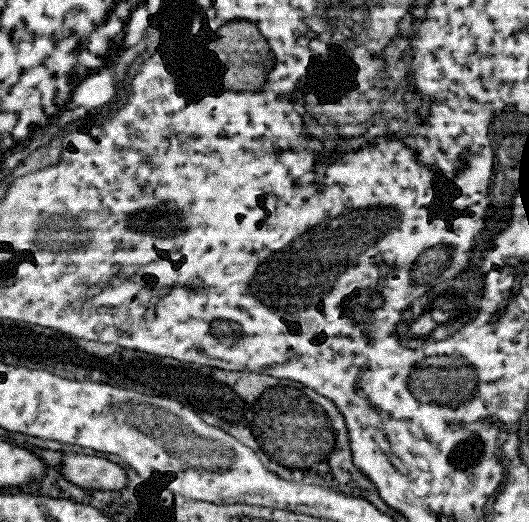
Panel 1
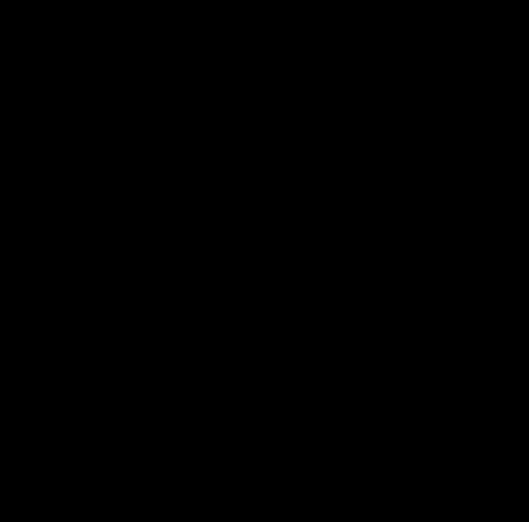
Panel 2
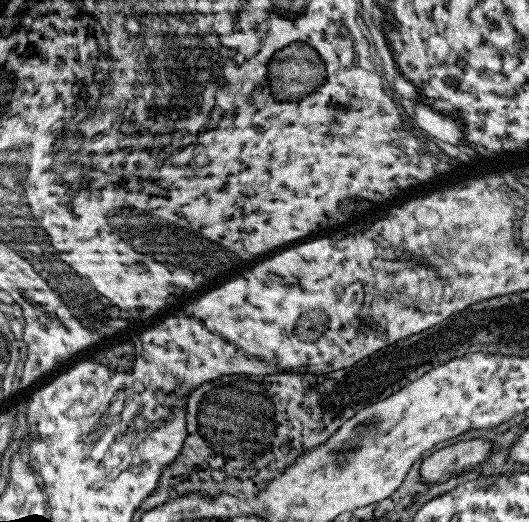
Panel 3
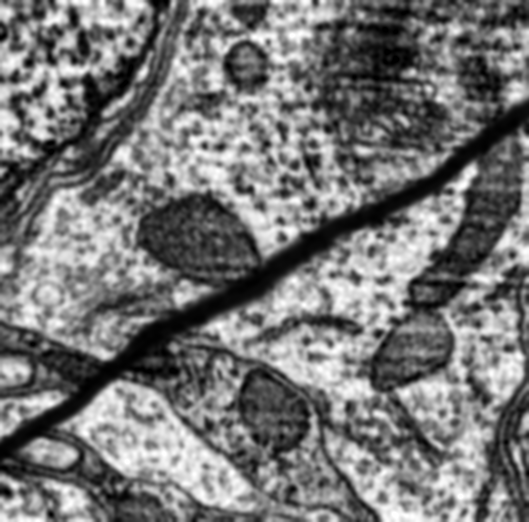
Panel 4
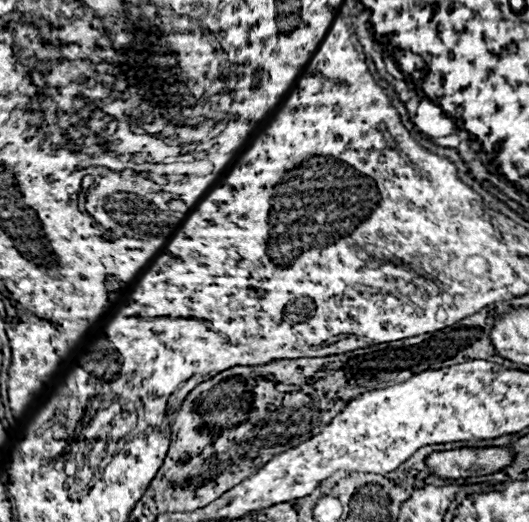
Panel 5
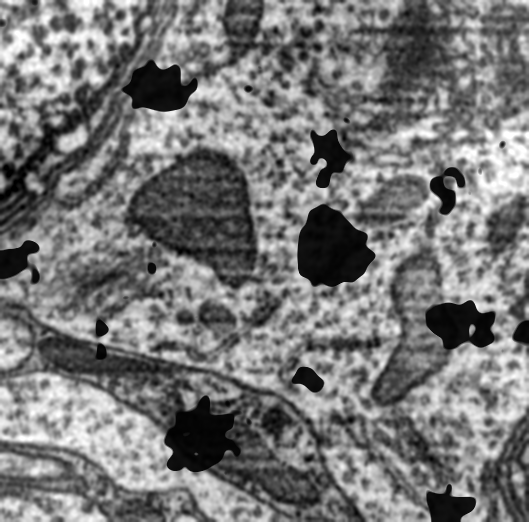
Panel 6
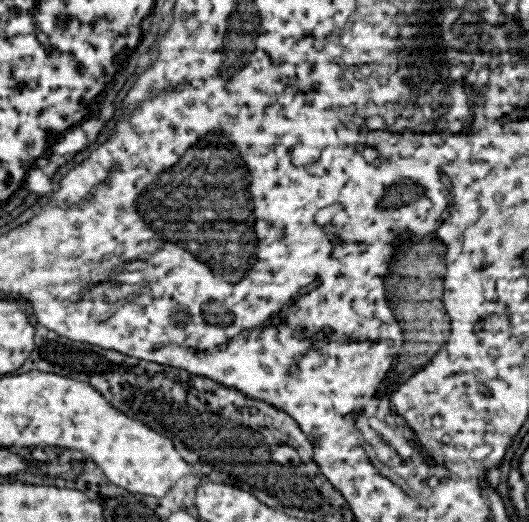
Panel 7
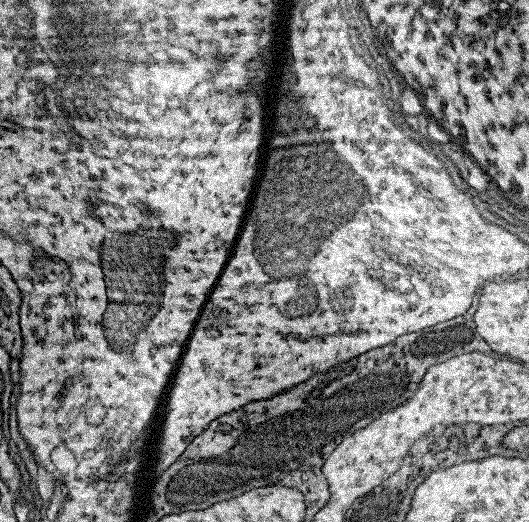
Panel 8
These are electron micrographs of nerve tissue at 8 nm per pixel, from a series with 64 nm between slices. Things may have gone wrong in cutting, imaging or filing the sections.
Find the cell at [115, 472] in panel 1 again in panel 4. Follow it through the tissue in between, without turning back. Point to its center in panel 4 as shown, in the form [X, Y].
[35, 450]

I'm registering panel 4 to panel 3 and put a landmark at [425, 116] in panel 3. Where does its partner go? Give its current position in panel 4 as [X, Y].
[121, 96]

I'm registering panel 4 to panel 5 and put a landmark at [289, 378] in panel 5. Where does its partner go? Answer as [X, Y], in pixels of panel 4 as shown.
[213, 376]

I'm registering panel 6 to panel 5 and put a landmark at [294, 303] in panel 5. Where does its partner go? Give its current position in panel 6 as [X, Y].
[223, 315]

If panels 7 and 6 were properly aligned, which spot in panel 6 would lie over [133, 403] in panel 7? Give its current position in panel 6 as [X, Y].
[133, 403]

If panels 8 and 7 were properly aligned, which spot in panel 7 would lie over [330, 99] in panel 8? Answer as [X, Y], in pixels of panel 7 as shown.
[181, 108]

